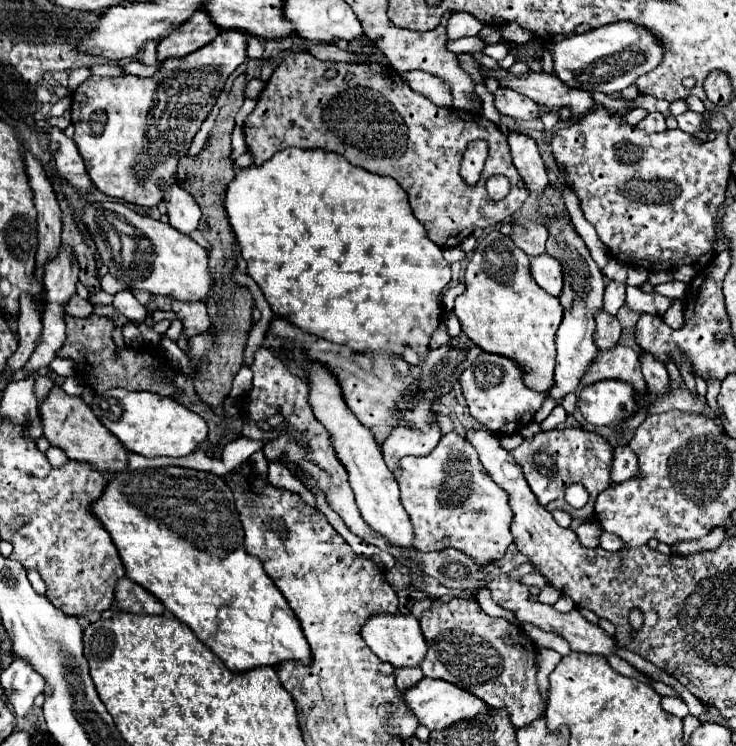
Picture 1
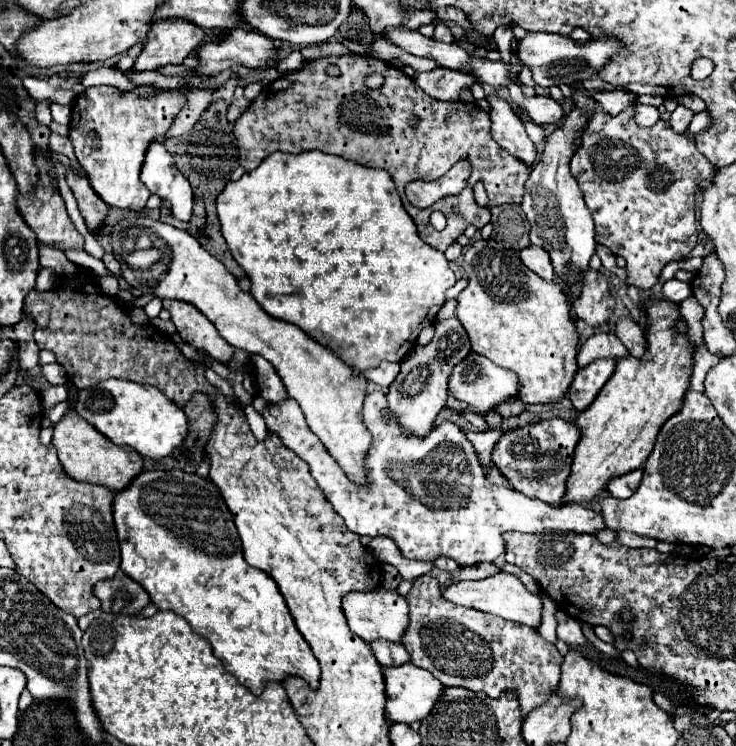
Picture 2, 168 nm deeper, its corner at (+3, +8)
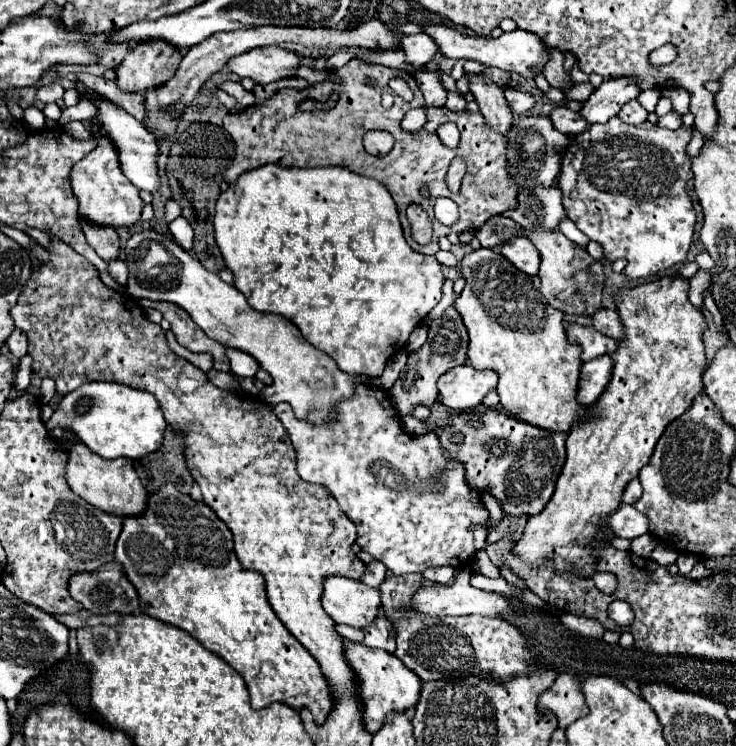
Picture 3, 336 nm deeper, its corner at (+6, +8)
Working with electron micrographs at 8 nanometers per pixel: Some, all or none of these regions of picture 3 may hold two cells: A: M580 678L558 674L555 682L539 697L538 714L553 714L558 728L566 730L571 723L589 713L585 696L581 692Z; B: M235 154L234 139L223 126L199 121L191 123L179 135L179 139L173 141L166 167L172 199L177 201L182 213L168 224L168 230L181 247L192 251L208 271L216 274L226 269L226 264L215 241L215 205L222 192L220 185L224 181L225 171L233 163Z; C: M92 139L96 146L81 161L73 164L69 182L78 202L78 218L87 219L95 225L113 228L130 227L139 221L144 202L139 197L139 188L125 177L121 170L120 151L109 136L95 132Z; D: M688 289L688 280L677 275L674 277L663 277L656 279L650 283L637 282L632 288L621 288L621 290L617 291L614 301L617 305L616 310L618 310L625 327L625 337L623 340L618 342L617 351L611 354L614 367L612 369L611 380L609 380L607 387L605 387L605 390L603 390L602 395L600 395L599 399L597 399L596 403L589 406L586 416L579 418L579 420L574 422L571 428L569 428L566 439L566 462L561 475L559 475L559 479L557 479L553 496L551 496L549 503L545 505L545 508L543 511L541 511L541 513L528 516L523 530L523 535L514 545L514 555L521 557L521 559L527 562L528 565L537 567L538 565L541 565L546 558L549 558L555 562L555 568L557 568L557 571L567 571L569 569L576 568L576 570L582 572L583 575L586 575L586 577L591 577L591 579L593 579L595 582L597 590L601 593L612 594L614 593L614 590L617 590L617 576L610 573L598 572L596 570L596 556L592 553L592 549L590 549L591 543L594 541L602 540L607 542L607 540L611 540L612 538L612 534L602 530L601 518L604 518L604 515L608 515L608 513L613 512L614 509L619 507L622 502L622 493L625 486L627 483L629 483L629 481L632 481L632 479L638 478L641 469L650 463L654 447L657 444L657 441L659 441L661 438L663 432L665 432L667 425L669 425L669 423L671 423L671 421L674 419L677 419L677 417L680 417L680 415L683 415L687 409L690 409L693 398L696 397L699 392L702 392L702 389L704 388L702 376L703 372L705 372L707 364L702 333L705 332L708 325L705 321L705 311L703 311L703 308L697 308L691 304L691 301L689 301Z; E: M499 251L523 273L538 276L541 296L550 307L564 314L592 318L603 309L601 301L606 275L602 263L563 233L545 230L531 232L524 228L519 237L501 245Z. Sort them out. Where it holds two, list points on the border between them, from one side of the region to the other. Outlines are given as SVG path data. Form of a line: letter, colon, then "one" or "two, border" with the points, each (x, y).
A: one
B: two, border (182, 216), (193, 232), (192, 250)
C: one
D: one
E: two, border (521, 235), (526, 236), (531, 241), (540, 255), (537, 275)

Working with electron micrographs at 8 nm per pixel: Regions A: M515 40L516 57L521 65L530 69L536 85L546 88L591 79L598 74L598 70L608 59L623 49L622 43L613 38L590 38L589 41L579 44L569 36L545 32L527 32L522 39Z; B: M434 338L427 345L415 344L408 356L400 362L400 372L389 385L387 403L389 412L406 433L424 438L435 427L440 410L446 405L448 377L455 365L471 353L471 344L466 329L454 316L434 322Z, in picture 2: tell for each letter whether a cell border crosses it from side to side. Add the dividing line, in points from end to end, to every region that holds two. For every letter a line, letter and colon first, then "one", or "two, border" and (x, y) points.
A: one
B: one

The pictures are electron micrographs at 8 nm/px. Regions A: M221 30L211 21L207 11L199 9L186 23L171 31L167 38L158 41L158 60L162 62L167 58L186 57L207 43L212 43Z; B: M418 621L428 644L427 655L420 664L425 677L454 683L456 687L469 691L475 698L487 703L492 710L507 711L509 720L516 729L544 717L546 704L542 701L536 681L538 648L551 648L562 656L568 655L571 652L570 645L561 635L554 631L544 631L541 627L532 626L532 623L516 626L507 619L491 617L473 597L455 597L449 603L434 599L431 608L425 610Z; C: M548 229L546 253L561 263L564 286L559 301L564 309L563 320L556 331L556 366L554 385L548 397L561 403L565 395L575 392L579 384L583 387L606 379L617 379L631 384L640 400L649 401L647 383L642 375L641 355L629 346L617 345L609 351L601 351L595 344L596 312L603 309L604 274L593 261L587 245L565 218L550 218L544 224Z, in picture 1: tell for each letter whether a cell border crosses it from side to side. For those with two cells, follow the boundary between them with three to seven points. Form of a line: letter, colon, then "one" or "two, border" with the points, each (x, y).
A: one
B: two, border (521, 625), (529, 637), (537, 648)
C: two, border (599, 349), (587, 370), (580, 377), (580, 383)

